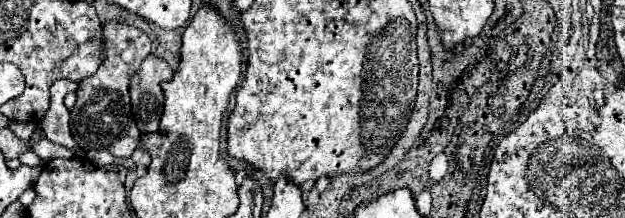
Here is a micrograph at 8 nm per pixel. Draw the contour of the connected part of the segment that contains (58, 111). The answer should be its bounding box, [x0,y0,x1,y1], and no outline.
[40,80,80,154]

